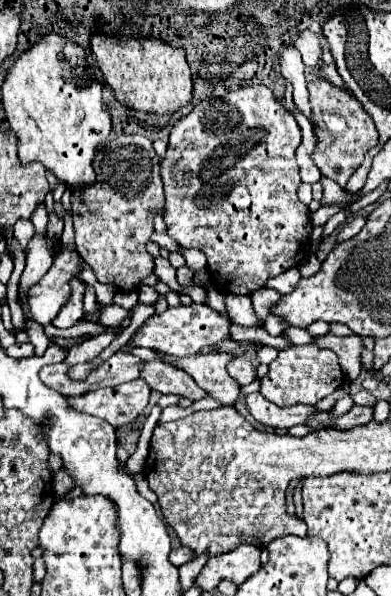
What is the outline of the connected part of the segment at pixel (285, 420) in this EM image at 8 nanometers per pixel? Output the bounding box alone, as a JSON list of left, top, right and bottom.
[247,383,347,429]

